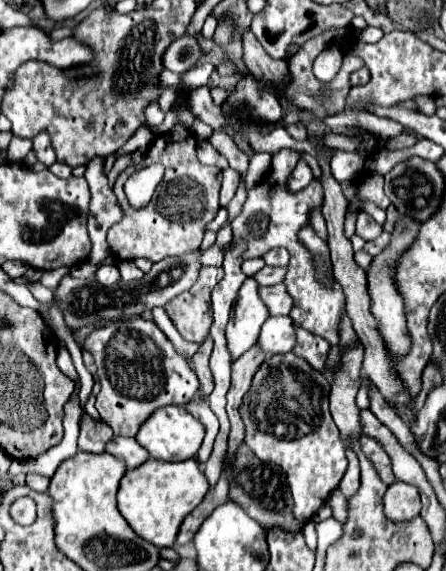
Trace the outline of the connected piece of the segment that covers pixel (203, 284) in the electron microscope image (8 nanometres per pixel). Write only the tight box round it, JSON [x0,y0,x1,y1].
[166,267,224,343]

